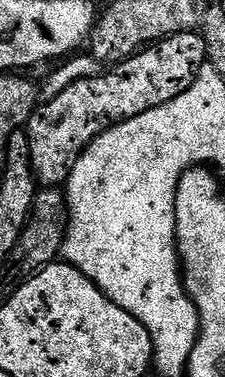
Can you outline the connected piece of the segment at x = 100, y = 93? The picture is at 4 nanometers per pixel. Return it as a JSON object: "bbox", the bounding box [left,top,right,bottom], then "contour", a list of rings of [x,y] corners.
{"bbox":[25,30,207,188],"contour":[[[195,30],[178,32],[144,47],[102,74],[73,82],[73,86],[61,90],[61,94],[44,99],[25,129],[25,156],[36,181],[49,188],[66,185],[77,158],[106,128],[120,120],[145,114],[145,110],[165,106],[165,102],[173,102],[173,98],[189,90],[205,63],[207,47],[202,35]]]}

